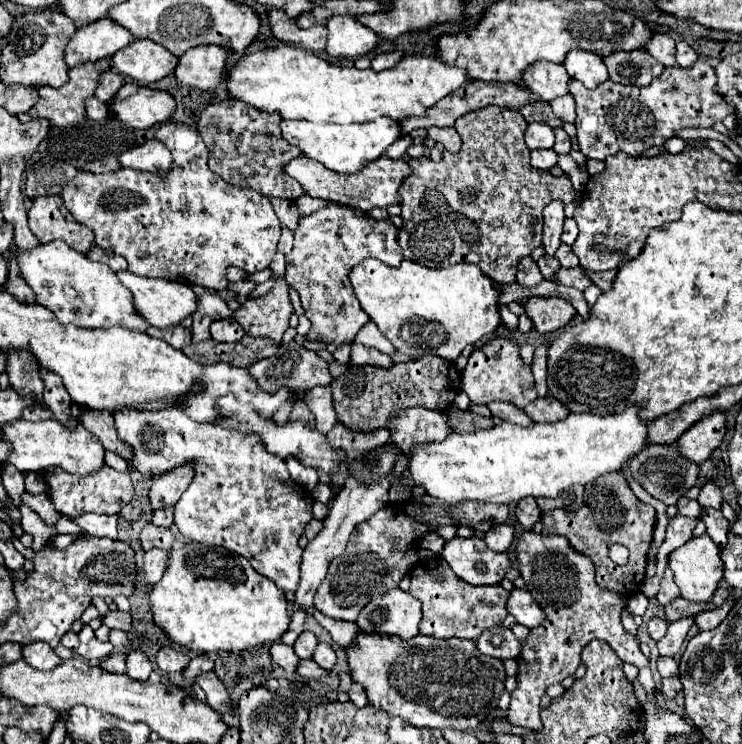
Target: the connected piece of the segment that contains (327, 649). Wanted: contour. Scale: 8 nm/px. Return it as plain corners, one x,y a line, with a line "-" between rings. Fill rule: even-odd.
318,643
312,659
314,659
322,669
330,671
330,669
334,667
334,663
336,663
336,653
332,651
332,647
330,647
328,643

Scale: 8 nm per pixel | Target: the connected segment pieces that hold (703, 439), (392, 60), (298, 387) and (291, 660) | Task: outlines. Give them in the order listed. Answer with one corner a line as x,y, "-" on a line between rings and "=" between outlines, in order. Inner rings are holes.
712,411
694,423
680,439
678,451
694,463
704,463
726,435
726,411
=
390,51
390,53
382,53
382,55
376,55
372,59
372,69
374,71
384,71
384,69
390,69
394,67
400,59
402,59
402,51
=
296,341
282,343
278,347
276,355
272,355
268,359
262,359
262,361
250,365
248,369
250,369
252,379
258,383
258,387
262,387
262,391
266,391
266,393
274,393
282,387
286,387
290,391
296,391
296,393
302,393
302,391
308,391
316,385
330,385
330,381
332,381
330,371
328,371
328,363
322,357
318,357
316,353
306,351
=
274,643
270,647
270,657
274,659
274,663
278,663
284,671
288,673
294,673
296,671
296,665
298,665
298,657
294,653
294,649
290,645
282,645
282,643

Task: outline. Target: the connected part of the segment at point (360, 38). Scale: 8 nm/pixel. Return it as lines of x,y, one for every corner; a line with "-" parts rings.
336,15
330,17
326,23
328,39
326,39
326,53
332,57
362,57
374,51
378,45
378,35
366,27
362,27
352,15

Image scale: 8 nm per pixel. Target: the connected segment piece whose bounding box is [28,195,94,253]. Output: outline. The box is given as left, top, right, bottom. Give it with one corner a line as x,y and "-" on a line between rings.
58,195
36,197
28,209
28,225
40,243
62,239
78,253
86,253
94,243
94,233
72,219

